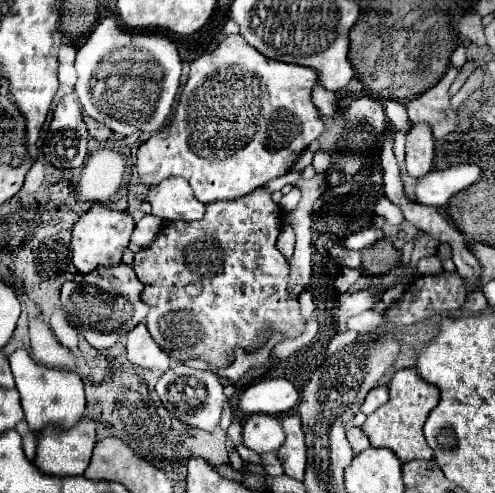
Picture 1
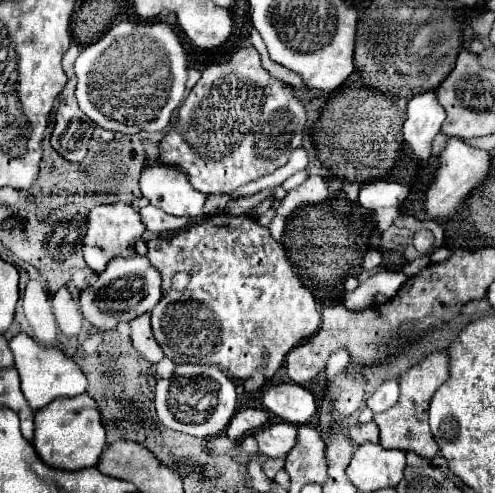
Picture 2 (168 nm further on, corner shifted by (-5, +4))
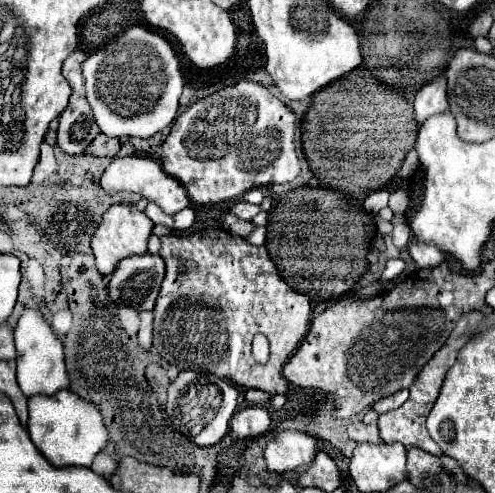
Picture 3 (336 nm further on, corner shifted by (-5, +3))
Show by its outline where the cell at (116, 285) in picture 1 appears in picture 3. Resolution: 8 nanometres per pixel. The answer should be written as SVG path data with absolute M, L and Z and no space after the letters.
M139 255L123 259L111 273L107 285L109 297L121 307L151 311L165 275L165 263L159 255Z

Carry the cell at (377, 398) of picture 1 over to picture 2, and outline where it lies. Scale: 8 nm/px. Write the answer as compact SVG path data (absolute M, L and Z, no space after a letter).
M395 380L385 382L383 386L377 388L377 392L367 400L367 406L373 412L385 412L399 400L399 384Z

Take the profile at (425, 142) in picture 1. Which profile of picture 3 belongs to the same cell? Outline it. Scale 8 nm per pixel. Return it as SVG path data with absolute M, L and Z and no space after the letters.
M445 75L421 87L415 95L415 119L417 123L425 123L425 119L439 115L447 109L447 79Z

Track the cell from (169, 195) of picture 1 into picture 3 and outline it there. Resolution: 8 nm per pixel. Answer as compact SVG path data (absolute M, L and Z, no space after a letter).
M131 155L131 157L117 157L117 159L113 159L109 163L109 167L105 169L103 177L101 177L101 187L105 191L133 191L133 193L139 193L147 201L157 203L169 215L177 215L177 211L183 211L185 207L191 205L185 187L181 187L181 183L177 179L167 175L163 171L163 167L157 161L153 161L151 157Z

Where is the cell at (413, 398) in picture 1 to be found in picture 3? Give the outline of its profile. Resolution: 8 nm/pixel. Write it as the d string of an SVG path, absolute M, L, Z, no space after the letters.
M471 321L471 323L467 323L467 325L463 327L463 331L461 331L461 329L453 331L451 337L447 339L445 347L441 347L441 351L437 351L437 355L433 355L433 359L419 371L417 379L413 381L413 387L409 387L409 393L411 393L409 399L407 399L399 409L393 409L393 411L389 411L389 413L379 415L379 433L381 433L383 443L403 443L407 449L409 449L409 447L419 447L419 449L423 449L423 451L427 451L427 453L431 453L431 455L441 455L441 453L443 453L443 451L439 449L439 445L429 437L429 431L427 431L427 427L425 427L425 419L427 419L427 415L429 415L429 411L431 411L431 407L433 407L433 403L435 403L435 399L437 399L437 395L439 395L441 383L443 383L443 379L445 379L445 373L447 373L449 367L455 363L457 353L461 351L461 347L473 337L473 333L475 333L475 329L477 329L477 327L475 327L477 323L479 323L479 321Z

